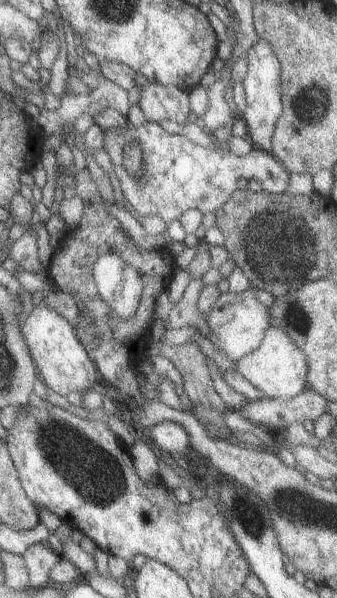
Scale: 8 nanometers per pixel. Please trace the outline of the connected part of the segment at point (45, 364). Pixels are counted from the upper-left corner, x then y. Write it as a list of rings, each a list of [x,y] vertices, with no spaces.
[[[35,303],[30,313],[24,313],[20,318],[22,325],[18,324],[18,331],[28,351],[28,357],[34,365],[34,371],[40,374],[40,381],[46,389],[66,396],[70,392],[81,395],[84,391],[97,387],[94,363],[78,342],[75,329],[61,315],[42,304]]]

